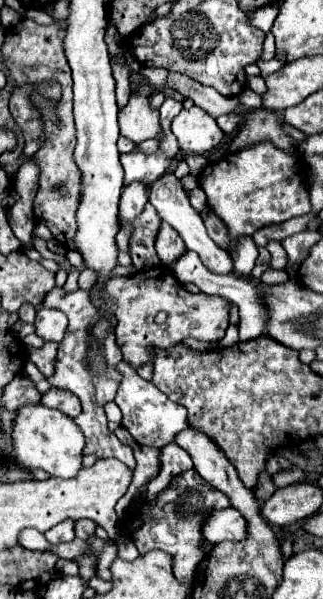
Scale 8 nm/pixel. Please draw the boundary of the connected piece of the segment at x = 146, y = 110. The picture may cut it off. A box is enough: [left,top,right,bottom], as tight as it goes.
[119,74,161,144]

